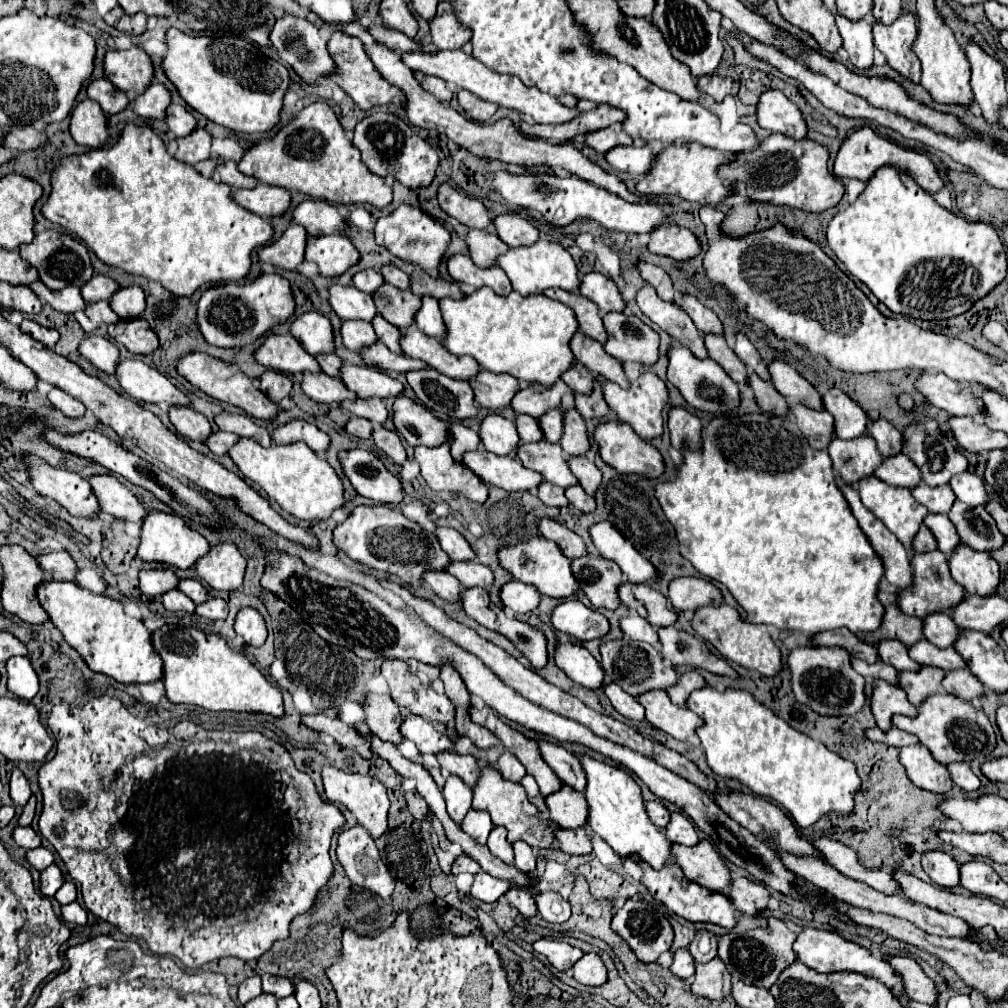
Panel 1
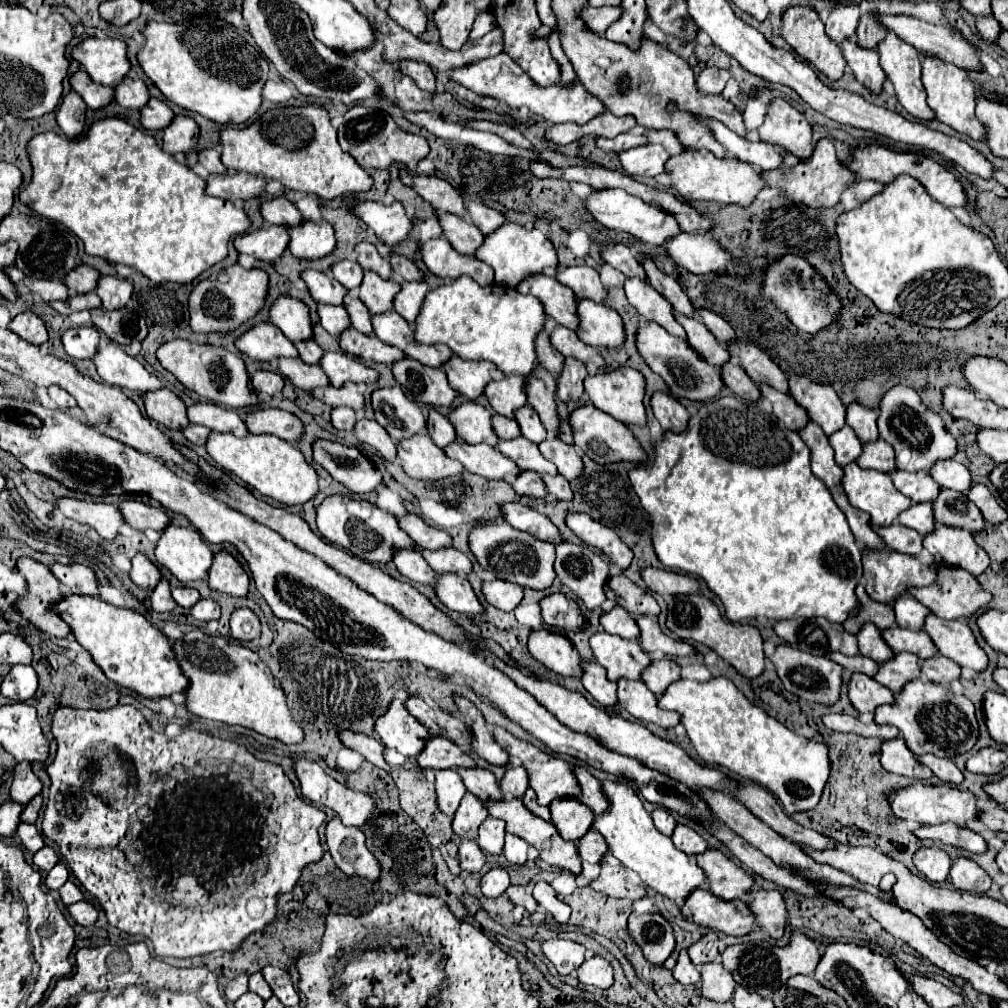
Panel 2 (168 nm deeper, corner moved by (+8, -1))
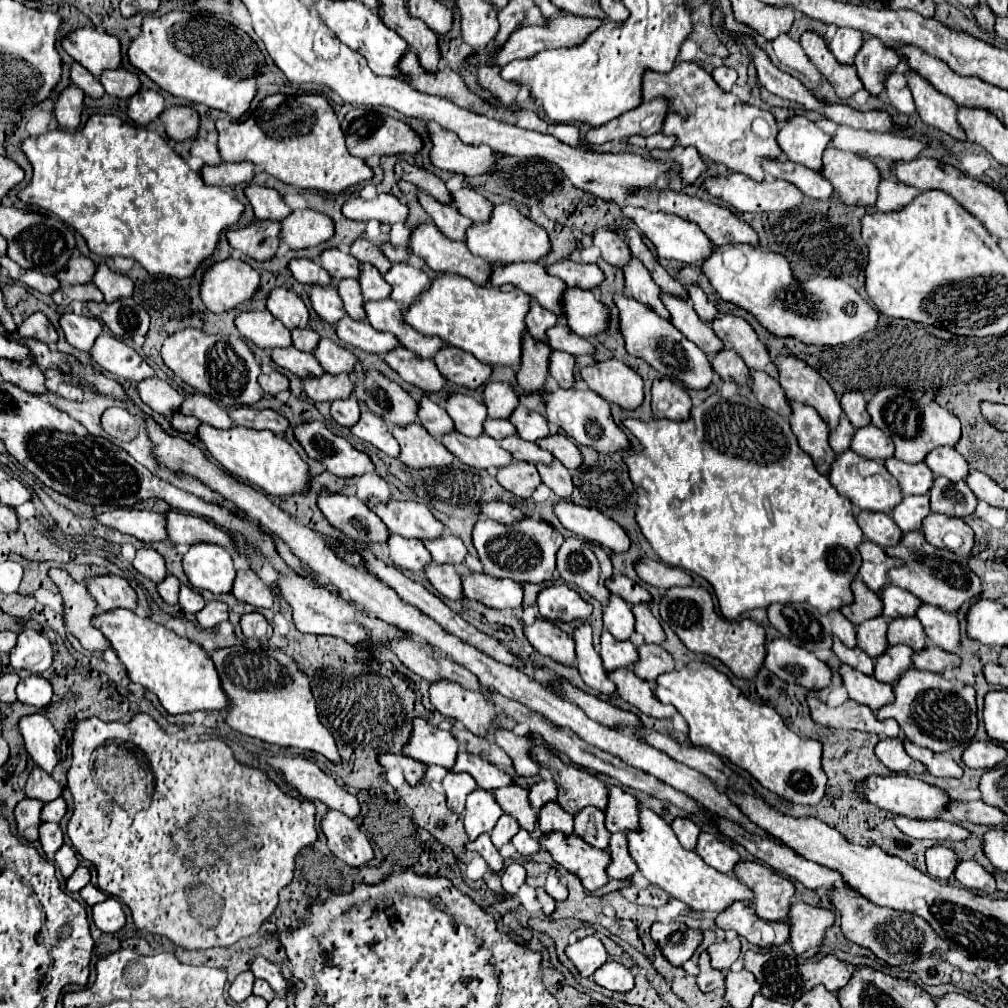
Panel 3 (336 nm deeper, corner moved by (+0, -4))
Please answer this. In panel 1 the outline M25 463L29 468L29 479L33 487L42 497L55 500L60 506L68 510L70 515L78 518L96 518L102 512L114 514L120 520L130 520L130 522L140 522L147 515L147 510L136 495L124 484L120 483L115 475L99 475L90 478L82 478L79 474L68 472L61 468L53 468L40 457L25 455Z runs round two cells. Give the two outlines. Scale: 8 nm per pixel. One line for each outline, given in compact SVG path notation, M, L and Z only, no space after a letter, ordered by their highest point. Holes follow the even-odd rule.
M30 454L25 455L25 463L29 468L31 487L42 497L52 498L74 517L93 519L101 514L88 479L68 470L53 468L40 457Z
M96 475L87 479L96 494L102 512L114 514L120 520L130 520L130 522L144 520L147 515L146 508L115 475Z

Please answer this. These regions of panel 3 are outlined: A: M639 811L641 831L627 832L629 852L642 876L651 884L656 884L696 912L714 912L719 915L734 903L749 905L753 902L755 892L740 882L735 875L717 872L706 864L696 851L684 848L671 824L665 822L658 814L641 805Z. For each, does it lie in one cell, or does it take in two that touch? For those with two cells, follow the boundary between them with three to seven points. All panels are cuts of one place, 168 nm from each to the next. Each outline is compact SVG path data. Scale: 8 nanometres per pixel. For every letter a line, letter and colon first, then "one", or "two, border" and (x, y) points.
A: one

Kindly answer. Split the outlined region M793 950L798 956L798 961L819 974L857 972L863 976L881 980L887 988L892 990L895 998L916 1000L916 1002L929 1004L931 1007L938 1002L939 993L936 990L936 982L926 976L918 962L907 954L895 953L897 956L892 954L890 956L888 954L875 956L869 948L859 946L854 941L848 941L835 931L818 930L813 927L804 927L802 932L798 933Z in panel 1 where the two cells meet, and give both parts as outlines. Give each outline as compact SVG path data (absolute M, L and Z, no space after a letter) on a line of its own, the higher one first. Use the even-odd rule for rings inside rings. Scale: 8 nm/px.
M804 927L802 932L798 933L793 950L798 956L798 961L806 964L806 966L809 966L819 974L857 972L863 976L881 980L887 988L892 990L895 998L904 1000L904 981L902 981L900 973L896 972L894 968L891 968L888 954L875 956L869 948L859 946L854 941L848 941L835 931L827 929L818 930L813 927Z
M890 954L889 964L902 976L904 981L904 999L916 1000L933 1007L939 999L936 982L926 976L918 962L907 954Z

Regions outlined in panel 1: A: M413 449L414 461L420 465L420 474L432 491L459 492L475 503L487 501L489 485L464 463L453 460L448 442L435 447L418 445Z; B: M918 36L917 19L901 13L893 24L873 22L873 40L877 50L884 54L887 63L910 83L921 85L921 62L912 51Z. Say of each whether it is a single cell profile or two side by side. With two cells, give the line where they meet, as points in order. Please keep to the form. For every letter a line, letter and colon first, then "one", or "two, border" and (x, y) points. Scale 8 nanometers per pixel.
A: one
B: one

